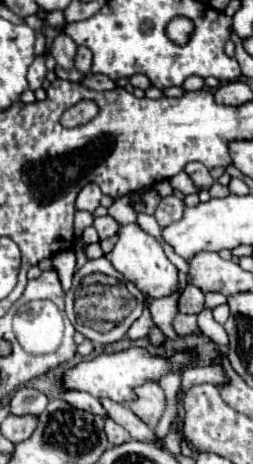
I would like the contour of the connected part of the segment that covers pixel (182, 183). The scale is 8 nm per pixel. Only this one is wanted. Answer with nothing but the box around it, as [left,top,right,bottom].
[169,173,199,195]

